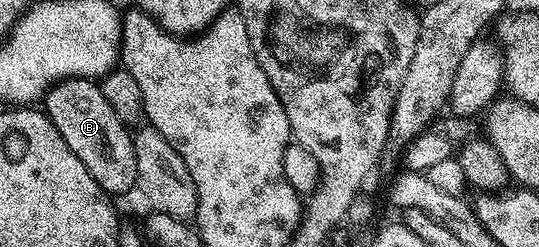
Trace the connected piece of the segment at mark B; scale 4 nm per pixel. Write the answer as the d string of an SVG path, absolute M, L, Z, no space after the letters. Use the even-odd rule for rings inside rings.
M68 78L57 82L43 99L43 113L55 124L59 136L67 140L67 148L83 160L83 168L110 196L125 194L137 184L135 148L130 127L124 126L115 116L115 108L107 104L100 85L88 78Z

